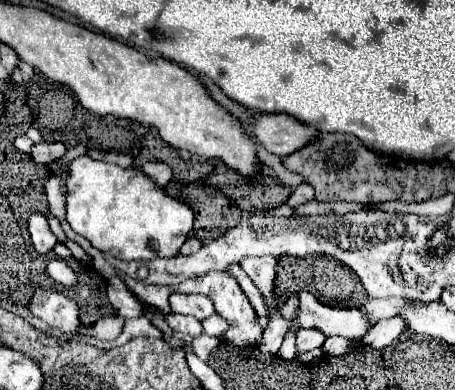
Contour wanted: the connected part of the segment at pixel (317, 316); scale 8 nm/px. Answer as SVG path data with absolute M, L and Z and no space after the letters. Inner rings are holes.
M299 291L299 311L293 321L303 329L319 329L323 335L341 335L359 339L369 331L369 325L359 309L333 309L319 303L309 291Z

